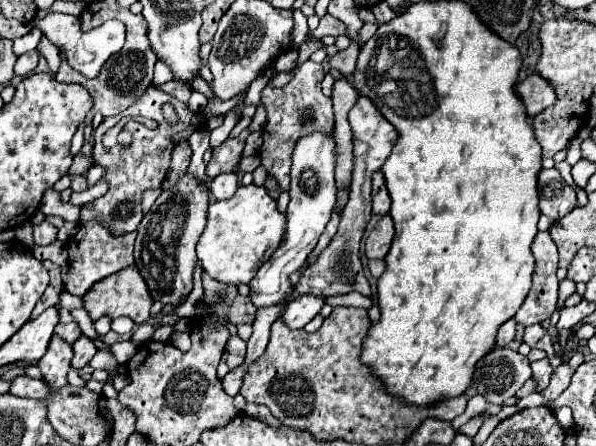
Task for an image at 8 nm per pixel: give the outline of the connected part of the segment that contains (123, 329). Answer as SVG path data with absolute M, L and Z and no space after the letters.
M125 316L116 318L111 323L111 329L119 334L125 334L132 331L135 323Z

